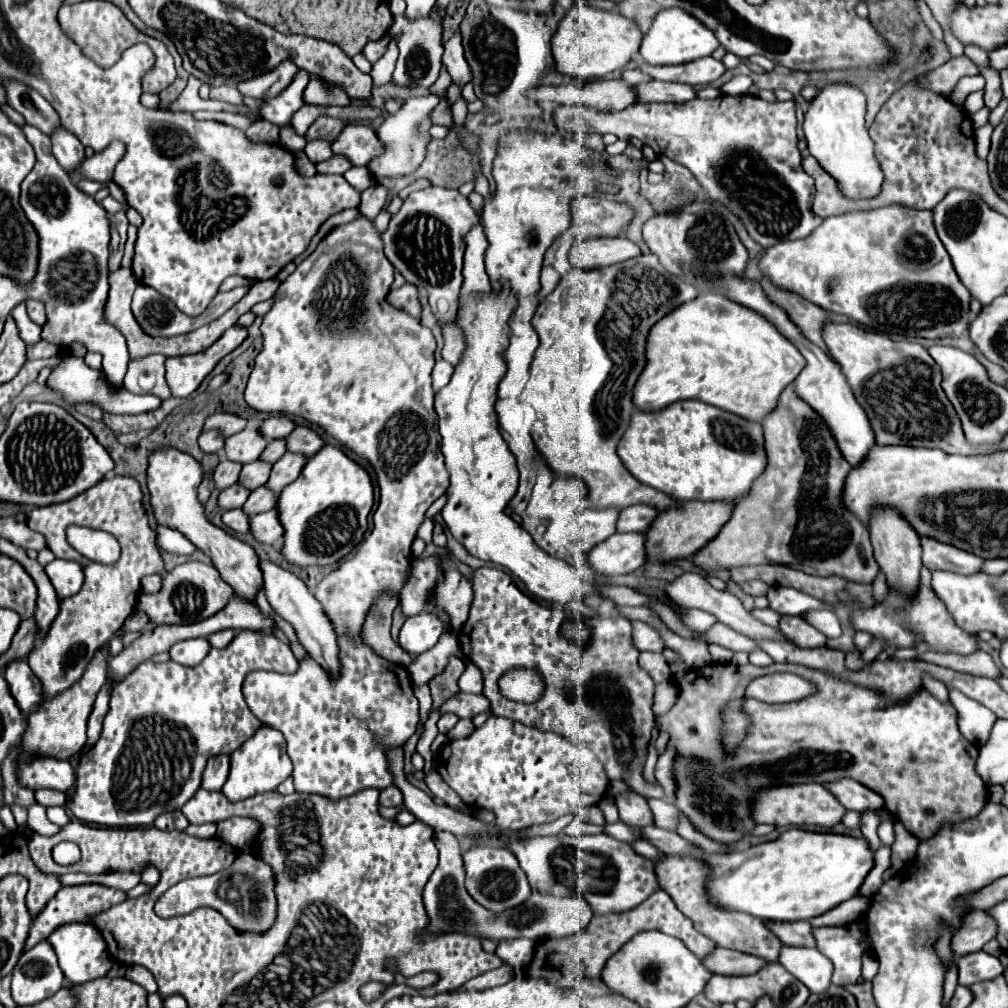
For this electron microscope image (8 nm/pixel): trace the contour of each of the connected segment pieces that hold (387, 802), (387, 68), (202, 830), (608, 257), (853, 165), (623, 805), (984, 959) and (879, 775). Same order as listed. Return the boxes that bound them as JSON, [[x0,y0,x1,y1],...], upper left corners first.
[[380,786,404,806],[370,40,398,86],[184,823,217,839],[568,236,640,268],[804,84,882,198],[616,792,654,826],[956,950,1004,986],[656,664,988,846]]

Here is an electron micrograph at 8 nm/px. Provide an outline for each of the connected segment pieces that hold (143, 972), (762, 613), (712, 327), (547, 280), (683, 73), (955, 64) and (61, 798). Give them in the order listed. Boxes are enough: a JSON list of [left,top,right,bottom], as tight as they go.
[[124,966,158,992],[750,608,780,628],[632,292,806,420],[540,268,560,302],[638,56,726,84],[920,56,978,96],[36,790,66,806]]

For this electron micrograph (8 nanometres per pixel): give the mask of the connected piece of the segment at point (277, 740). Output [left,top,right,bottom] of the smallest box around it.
[222,724,292,802]

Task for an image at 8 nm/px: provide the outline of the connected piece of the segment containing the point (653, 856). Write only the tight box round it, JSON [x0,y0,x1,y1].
[630,840,663,863]

